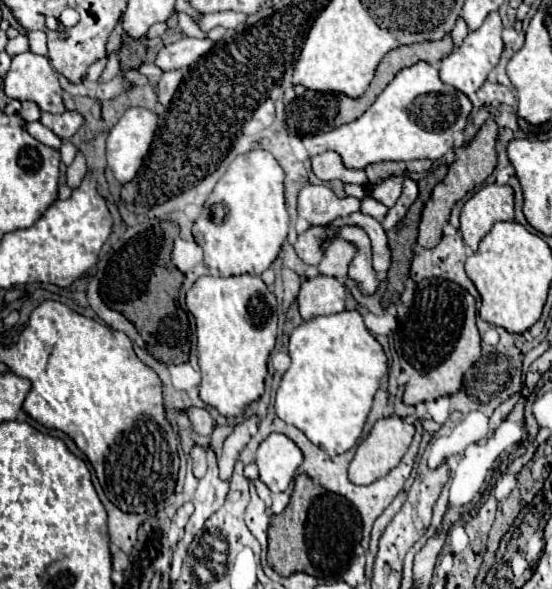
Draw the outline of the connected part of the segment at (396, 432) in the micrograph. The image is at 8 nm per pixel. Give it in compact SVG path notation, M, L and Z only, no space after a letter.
M386 417L386 419L378 419L376 425L372 427L370 435L358 445L356 455L348 467L348 477L352 483L356 485L370 485L372 481L384 477L388 471L392 471L400 459L404 457L404 453L408 451L412 437L414 437L414 425L406 423L400 417Z

